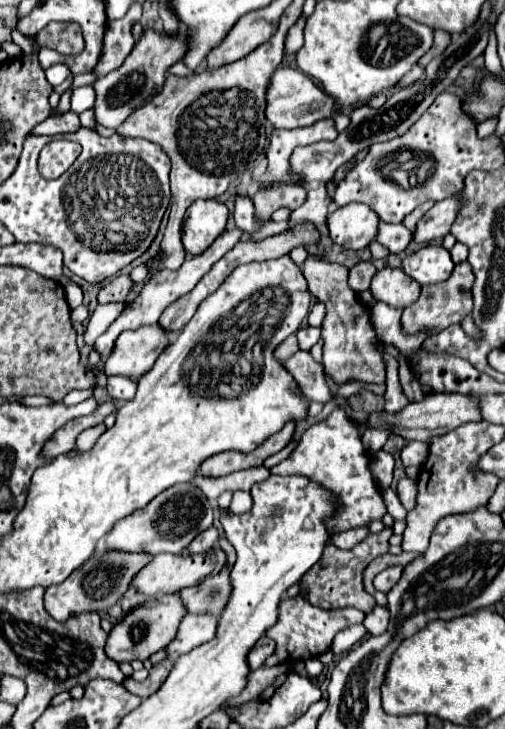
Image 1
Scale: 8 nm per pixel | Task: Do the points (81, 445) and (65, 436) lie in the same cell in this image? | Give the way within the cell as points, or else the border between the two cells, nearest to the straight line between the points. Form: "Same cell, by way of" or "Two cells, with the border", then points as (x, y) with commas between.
Two cells, with the border (75, 448), (77, 438), (82, 431), (104, 422)

